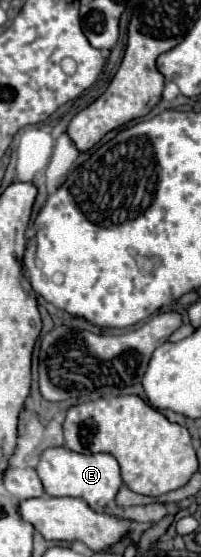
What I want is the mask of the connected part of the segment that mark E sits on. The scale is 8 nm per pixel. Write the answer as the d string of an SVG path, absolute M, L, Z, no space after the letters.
M65 447L47 449L41 455L37 473L39 473L39 479L49 497L79 497L79 499L85 499L89 503L89 507L95 511L103 511L107 507L107 503L111 503L115 499L117 491L123 485L121 475L119 475L119 463L113 455L107 455L107 453L81 455L81 453L73 453Z

